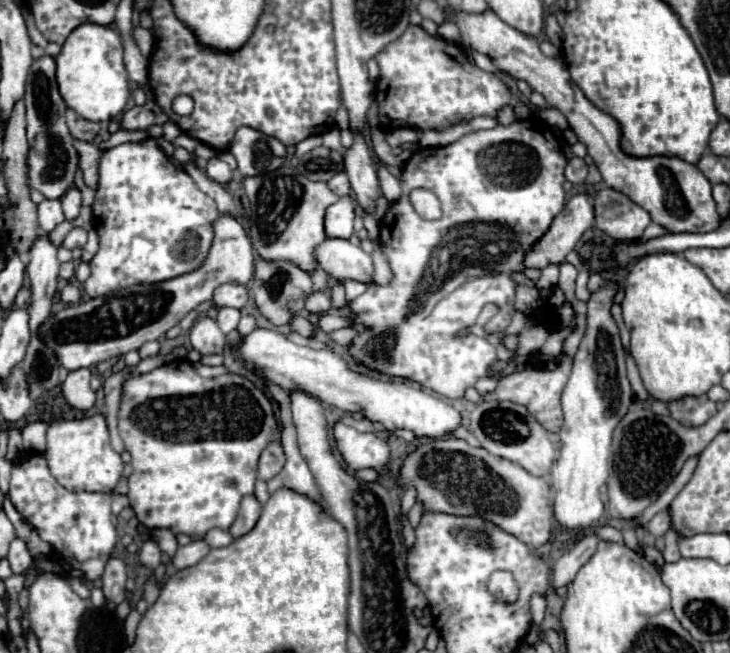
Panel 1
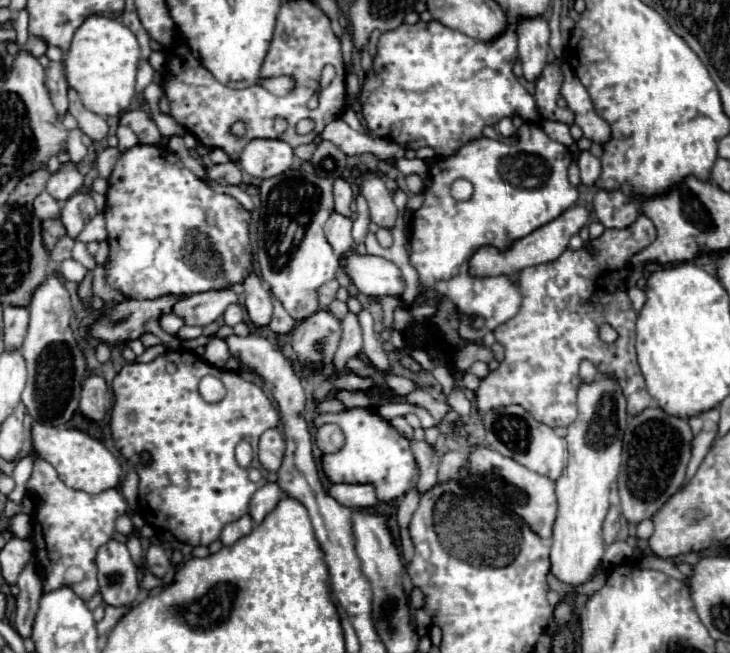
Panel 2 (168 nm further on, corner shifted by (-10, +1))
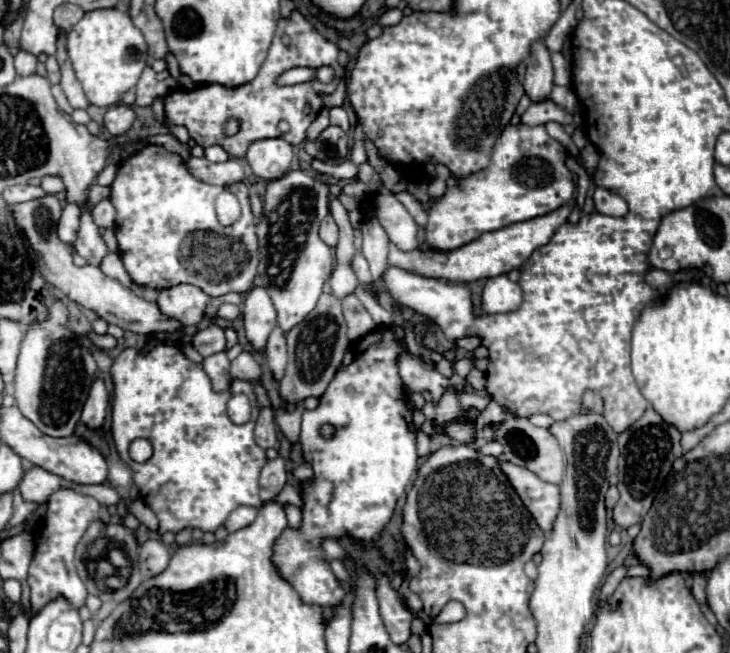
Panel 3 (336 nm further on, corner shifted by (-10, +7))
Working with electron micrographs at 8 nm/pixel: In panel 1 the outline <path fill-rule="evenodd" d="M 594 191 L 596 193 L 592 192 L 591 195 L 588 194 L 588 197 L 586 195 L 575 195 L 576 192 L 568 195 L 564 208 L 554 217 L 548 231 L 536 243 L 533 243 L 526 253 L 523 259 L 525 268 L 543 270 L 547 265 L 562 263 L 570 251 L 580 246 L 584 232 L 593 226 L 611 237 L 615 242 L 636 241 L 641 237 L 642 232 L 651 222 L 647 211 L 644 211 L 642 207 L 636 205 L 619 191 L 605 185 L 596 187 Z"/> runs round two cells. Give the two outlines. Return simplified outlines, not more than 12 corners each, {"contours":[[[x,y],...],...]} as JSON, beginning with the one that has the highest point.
{"contours":[[[596,187],[596,229],[615,242],[638,240],[651,219],[619,191]],[[568,195],[525,268],[562,263],[595,226],[592,195]]]}

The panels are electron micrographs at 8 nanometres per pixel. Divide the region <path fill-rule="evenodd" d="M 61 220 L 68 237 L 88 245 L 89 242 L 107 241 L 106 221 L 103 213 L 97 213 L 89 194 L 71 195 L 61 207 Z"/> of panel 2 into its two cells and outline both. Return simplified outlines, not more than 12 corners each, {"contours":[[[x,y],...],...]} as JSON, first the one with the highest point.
{"contours":[[[89,194],[71,195],[61,207],[68,237],[77,239],[97,214]],[[97,213],[86,223],[77,241],[107,241],[106,221]]]}

